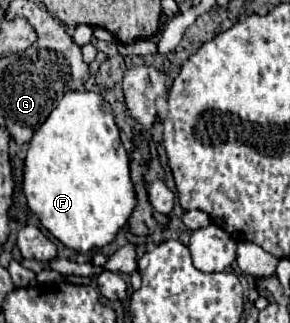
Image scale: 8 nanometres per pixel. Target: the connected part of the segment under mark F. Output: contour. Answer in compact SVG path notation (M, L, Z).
M86 90L66 92L46 122L36 130L24 160L24 194L42 226L76 252L102 248L116 238L136 206L136 192L130 178L128 152L120 140L112 108L100 94Z

